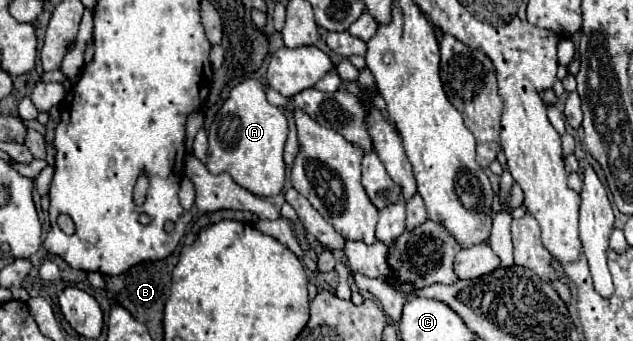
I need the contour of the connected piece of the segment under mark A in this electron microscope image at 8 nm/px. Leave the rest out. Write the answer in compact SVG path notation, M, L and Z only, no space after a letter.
M246 78L230 90L208 128L206 168L212 174L228 172L236 184L256 196L276 196L284 188L286 164L282 160L282 152L286 136L288 120L284 110L266 100L260 80Z

